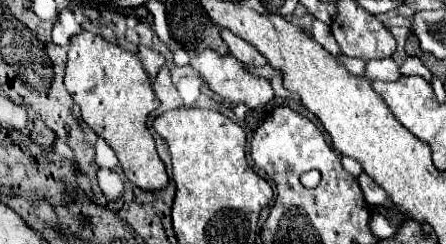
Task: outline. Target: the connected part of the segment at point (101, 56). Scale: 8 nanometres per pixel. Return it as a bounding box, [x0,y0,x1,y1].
[65,31,169,191]

